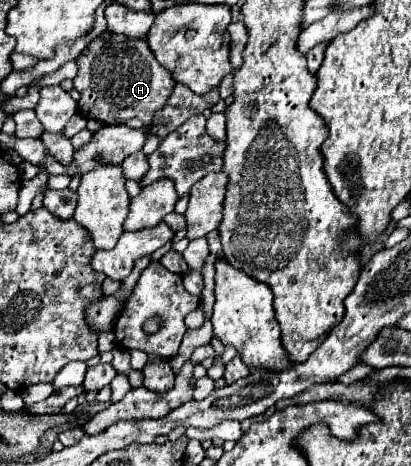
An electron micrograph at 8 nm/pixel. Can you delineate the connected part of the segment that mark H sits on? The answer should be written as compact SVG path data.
M112 35L110 43L92 43L90 49L76 59L76 63L78 75L74 77L74 89L80 93L78 111L84 119L92 117L106 125L138 117L148 127L154 115L166 107L176 85L172 75L160 67L144 39Z

